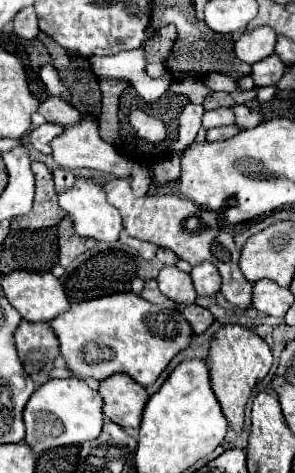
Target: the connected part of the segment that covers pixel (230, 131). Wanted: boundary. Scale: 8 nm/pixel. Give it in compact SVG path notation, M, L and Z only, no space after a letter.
M229 125L229 127L219 127L219 129L209 129L207 131L207 139L209 141L223 141L229 139L233 135L237 135L241 129L237 125Z

